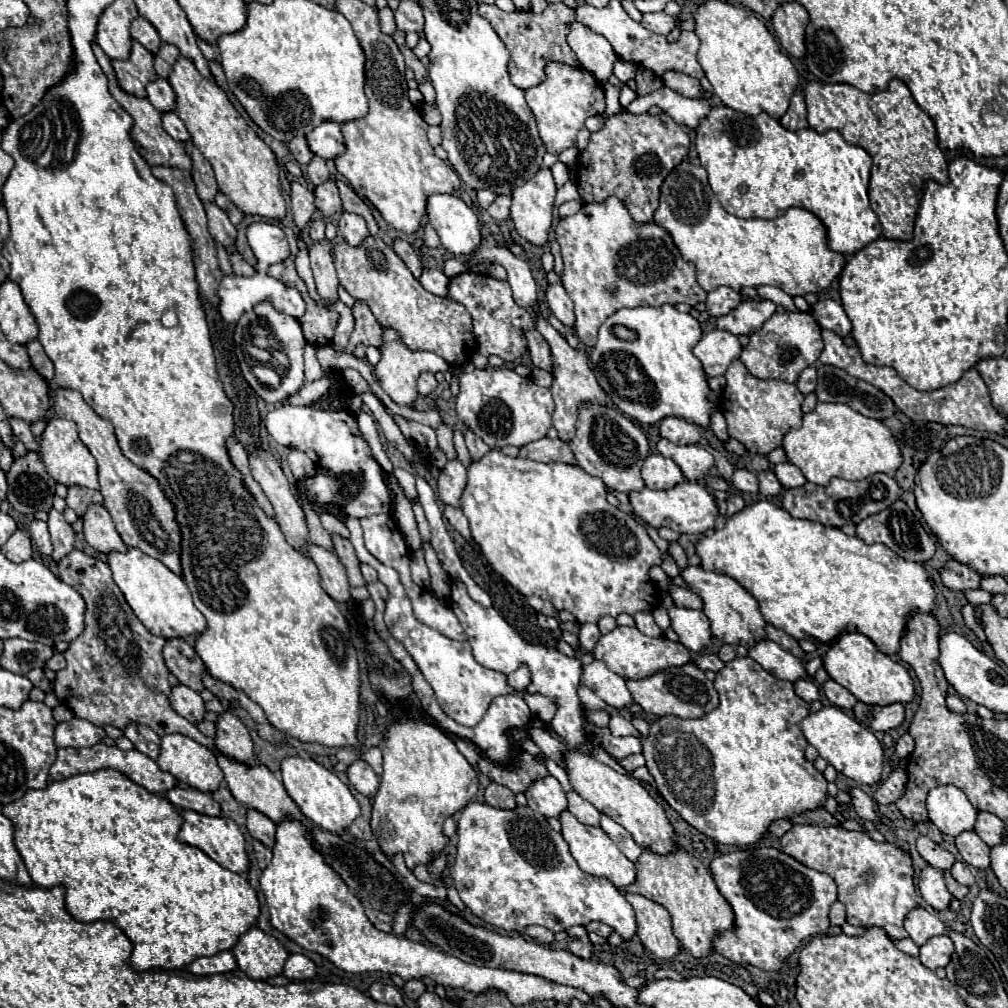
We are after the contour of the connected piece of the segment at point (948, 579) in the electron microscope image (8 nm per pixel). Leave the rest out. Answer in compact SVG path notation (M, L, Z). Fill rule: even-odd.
M948 560L942 568L942 584L952 590L966 590L966 588L978 588L982 576L972 570L966 564L960 564L956 560Z

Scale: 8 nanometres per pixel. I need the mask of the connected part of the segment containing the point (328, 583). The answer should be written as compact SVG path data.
M308 546L308 554L314 560L314 564L318 566L320 572L320 584L322 588L330 594L330 598L334 598L336 602L346 602L350 598L350 584L348 584L348 576L344 566L340 564L338 556L324 550L322 546Z

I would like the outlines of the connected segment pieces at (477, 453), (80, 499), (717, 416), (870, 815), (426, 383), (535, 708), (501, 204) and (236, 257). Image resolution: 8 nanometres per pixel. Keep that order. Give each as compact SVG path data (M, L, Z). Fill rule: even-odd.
M466 430L466 446L468 446L468 450L470 450L470 454L472 454L472 460L478 460L478 458L482 458L490 448L484 444L484 440L480 438L480 436L476 436L474 432L470 432L470 430Z
M70 486L68 488L68 496L66 496L66 504L78 514L82 516L88 508L88 504L92 502L102 502L102 494L98 490L90 490L90 488L82 488L82 486Z
M720 410L712 412L712 416L710 416L710 426L712 426L714 434L716 434L720 440L726 440L726 438L728 438L728 432L726 432L726 420L724 420L724 416L722 416Z
M852 788L852 790L850 790L850 796L852 796L854 810L856 810L856 814L858 814L862 820L870 820L872 824L878 824L878 822L880 822L878 814L876 814L876 810L874 810L874 800L872 800L866 792L862 792L862 790L858 790L858 788Z
M422 372L420 374L420 378L418 378L418 392L420 394L430 394L430 392L436 390L436 386L438 386L438 382L436 382L432 372Z
M526 694L524 702L532 710L534 716L538 716L542 722L550 722L554 718L554 702L548 696L542 694Z
M496 196L488 208L488 214L496 220L506 220L510 216L510 196Z
M230 252L230 264L232 264L234 274L238 276L250 276L254 272L254 268L238 252Z

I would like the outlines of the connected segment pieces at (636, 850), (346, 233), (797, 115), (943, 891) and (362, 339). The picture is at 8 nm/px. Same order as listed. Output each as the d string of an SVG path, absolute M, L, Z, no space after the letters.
M602 814L602 820L600 820L600 828L616 842L616 846L624 852L624 856L628 858L628 860L632 860L632 862L636 862L636 858L640 856L640 852L642 852L642 848L632 840L632 836L620 826L620 824L616 824L612 818L608 818L608 816L604 816Z
M342 212L340 220L338 220L338 236L342 240L346 240L350 246L358 246L366 236L368 236L368 228L366 222L362 220L362 216L352 214L352 212Z
M794 94L790 98L788 112L780 118L780 124L786 130L800 130L800 128L808 126L808 122L806 122L806 104L804 104L804 96L802 94Z
M924 866L920 876L918 876L918 888L920 888L924 900L932 908L936 908L936 910L948 908L948 904L952 900L952 894L946 888L944 872L942 870L938 870L934 866Z
M364 300L354 302L352 316L356 320L356 326L354 326L354 332L352 332L352 338L348 342L346 352L352 354L352 350L358 344L380 347L382 345L382 326L376 322L374 314L370 312L370 308L368 308L368 304Z

